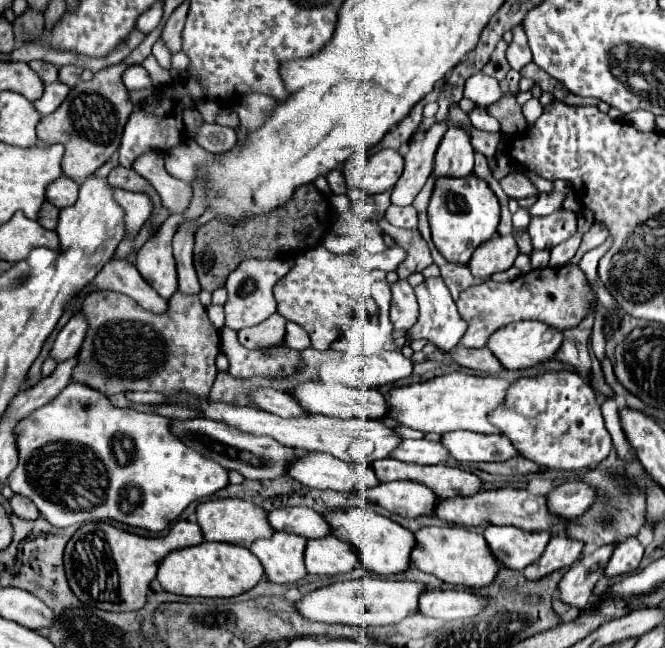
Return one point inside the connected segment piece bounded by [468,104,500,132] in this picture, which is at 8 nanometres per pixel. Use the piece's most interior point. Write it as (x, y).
(479, 117)

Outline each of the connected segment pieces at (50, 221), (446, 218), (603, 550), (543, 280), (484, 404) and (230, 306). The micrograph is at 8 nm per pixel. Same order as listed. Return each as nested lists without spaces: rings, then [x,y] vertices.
[[[46,202],[40,210],[40,216],[38,216],[38,224],[42,224],[46,230],[54,230],[56,228],[56,220],[58,220],[58,208],[52,206],[50,202]]]
[[[470,174],[466,178],[438,178],[428,206],[432,240],[448,262],[468,264],[472,252],[498,232],[500,204],[488,184]]]
[[[614,544],[600,546],[590,556],[580,558],[570,570],[566,570],[566,574],[562,576],[560,586],[558,586],[560,588],[558,598],[564,604],[574,606],[574,608],[584,608],[584,604],[588,604],[594,584],[604,574],[612,548],[614,548]]]
[[[568,264],[562,268],[536,268],[528,274],[518,276],[512,282],[482,282],[464,290],[458,298],[458,312],[466,320],[468,330],[460,344],[466,348],[482,348],[488,336],[510,322],[518,320],[540,320],[556,330],[574,328],[588,312],[592,292],[586,284],[586,276],[578,264]]]
[[[464,370],[448,372],[426,382],[390,388],[386,400],[392,404],[392,420],[420,432],[444,434],[450,430],[472,430],[480,434],[498,434],[488,422],[488,412],[502,404],[510,382],[496,376],[476,376]]]
[[[244,260],[226,280],[228,302],[224,304],[226,326],[232,330],[242,330],[264,322],[276,312],[276,300],[272,296],[272,286],[294,266],[294,260]]]

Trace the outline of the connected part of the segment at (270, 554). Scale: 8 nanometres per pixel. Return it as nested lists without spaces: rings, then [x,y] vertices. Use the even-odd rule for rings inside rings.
[[[274,532],[274,536],[266,540],[256,540],[250,550],[258,556],[264,566],[264,572],[270,582],[288,584],[304,578],[304,548],[308,538],[288,534],[288,532]]]

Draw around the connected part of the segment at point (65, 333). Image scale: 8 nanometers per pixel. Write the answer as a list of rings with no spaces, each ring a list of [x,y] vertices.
[[[76,312],[68,320],[68,324],[60,330],[60,334],[50,350],[50,356],[54,356],[58,362],[62,362],[70,356],[76,356],[84,336],[86,336],[86,328],[88,328],[88,320],[84,320],[82,312]]]

